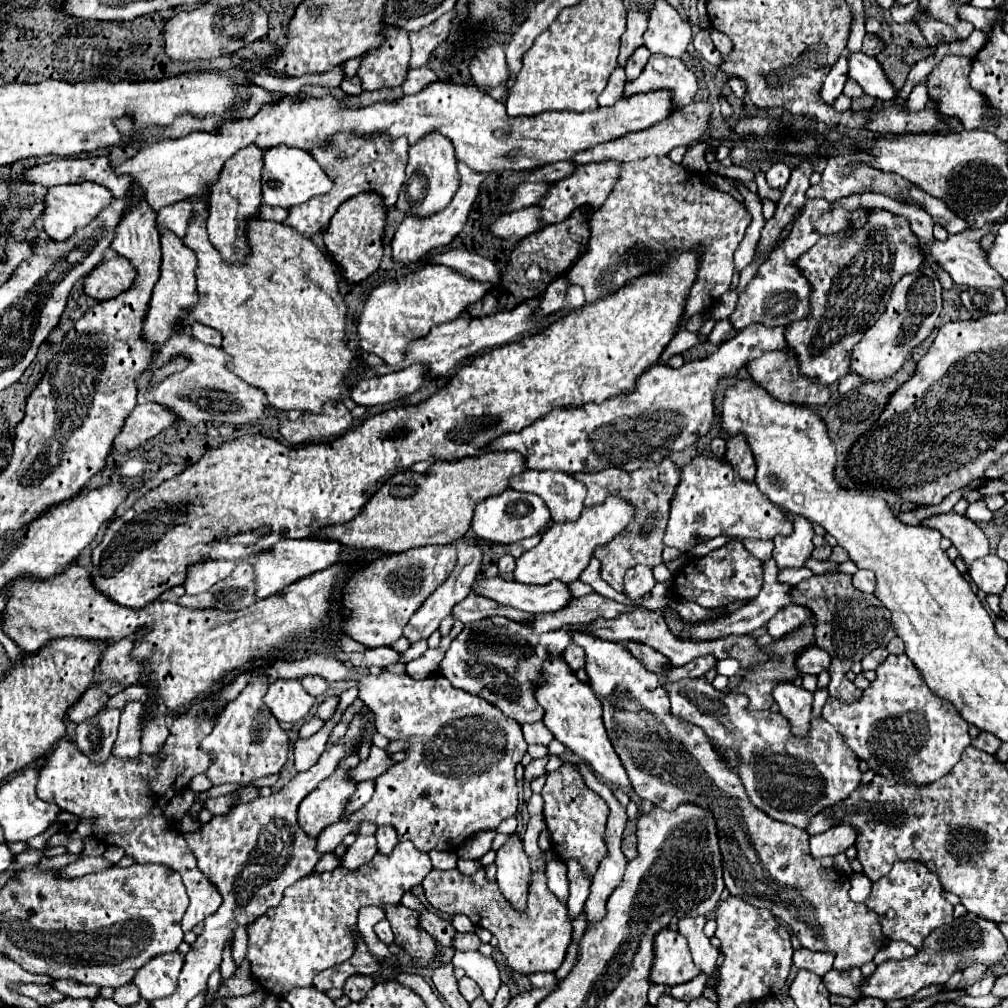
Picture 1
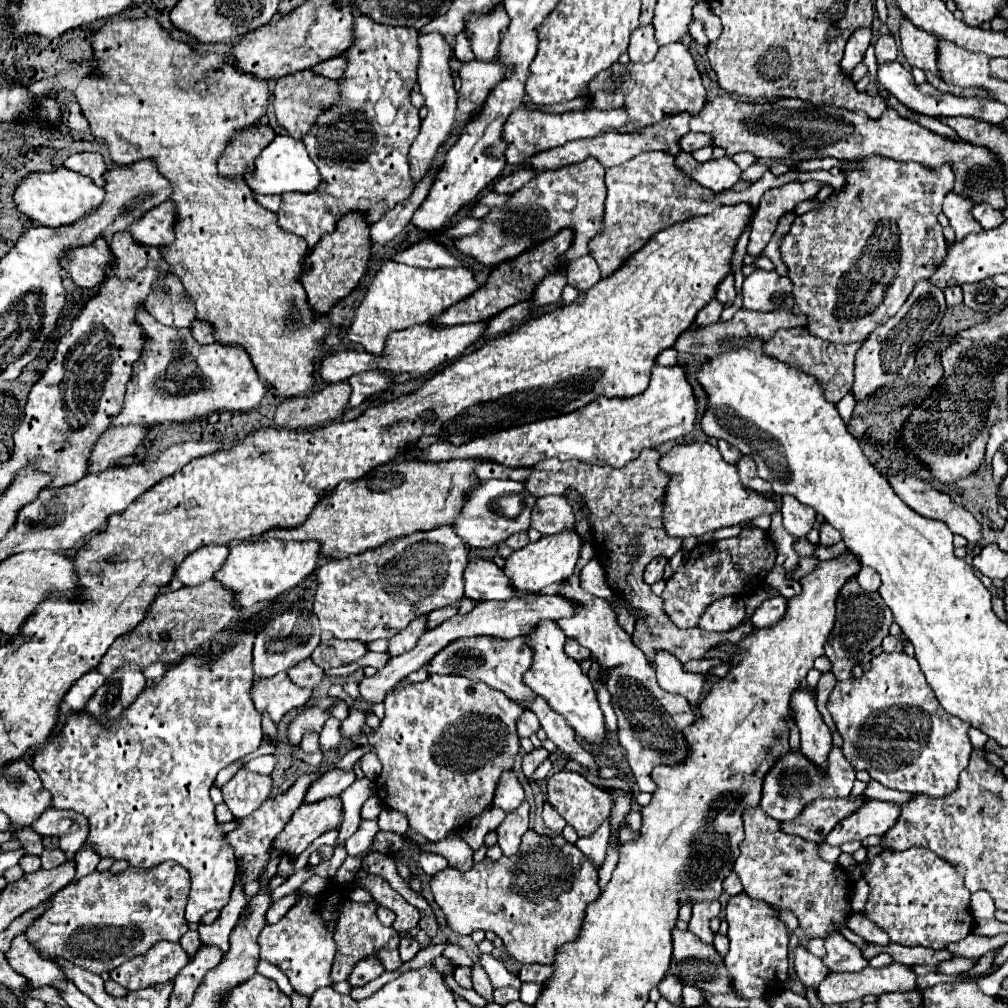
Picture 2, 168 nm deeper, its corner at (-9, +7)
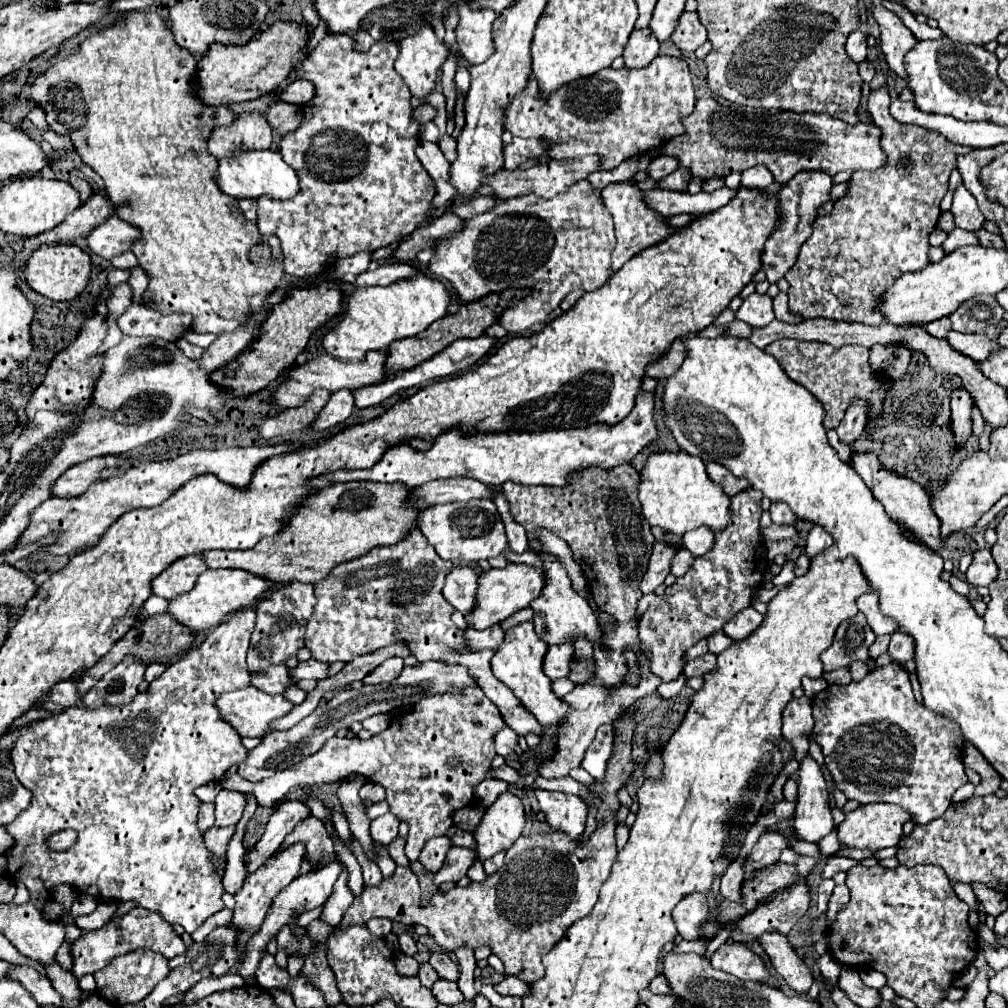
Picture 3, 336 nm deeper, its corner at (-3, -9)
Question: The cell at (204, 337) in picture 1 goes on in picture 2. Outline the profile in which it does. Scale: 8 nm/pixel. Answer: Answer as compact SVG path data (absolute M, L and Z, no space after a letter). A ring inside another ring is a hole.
M195 320L191 324L191 330L195 334L195 340L199 340L201 344L211 344L215 338L213 338L213 326L209 322L203 322L203 320Z

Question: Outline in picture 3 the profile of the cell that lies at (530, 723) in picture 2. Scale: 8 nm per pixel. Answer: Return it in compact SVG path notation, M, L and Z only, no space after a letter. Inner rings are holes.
M501 728L495 734L495 750L500 756L506 757L513 753L513 748L517 746L519 736L515 732L511 732L511 728Z

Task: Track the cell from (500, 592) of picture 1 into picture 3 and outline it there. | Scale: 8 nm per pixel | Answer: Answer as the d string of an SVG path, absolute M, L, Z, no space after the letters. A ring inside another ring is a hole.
M455 566L445 578L443 596L461 614L467 614L475 606L477 578L479 576L469 566Z

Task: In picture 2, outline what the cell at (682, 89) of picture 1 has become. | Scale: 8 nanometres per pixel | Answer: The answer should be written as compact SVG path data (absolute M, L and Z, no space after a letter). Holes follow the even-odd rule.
M681 42L661 46L655 60L647 64L613 64L613 68L601 72L601 76L593 80L589 86L589 96L593 98L591 106L595 108L619 108L619 104L625 104L631 122L621 132L641 130L681 112L695 116L707 102L695 60Z

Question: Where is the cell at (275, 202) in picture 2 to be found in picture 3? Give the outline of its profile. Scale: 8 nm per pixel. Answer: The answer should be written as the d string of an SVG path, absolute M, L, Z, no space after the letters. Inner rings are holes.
M239 200L239 208L243 210L247 220L251 222L257 220L257 200Z

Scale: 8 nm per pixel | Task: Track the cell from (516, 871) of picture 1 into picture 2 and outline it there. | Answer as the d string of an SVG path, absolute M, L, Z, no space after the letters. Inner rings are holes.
M523 802L517 810L507 812L505 820L497 828L499 846L505 856L515 856L521 848L521 836L529 830L529 804Z

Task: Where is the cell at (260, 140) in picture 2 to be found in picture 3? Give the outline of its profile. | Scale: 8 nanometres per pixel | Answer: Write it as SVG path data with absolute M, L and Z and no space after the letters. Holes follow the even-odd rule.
M243 112L229 126L217 126L209 136L209 150L221 158L231 150L265 150L271 146L271 126L263 114Z

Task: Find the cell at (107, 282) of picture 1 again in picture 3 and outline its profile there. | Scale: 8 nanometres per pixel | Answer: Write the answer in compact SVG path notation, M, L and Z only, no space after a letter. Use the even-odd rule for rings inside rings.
M61 242L53 244L53 246L43 244L43 246L35 248L23 268L25 282L31 290L35 290L37 294L47 296L51 300L59 300L59 302L69 302L69 300L77 298L77 294L89 282L89 272L91 272L89 254L83 252L81 248L77 248L75 244L61 244Z

